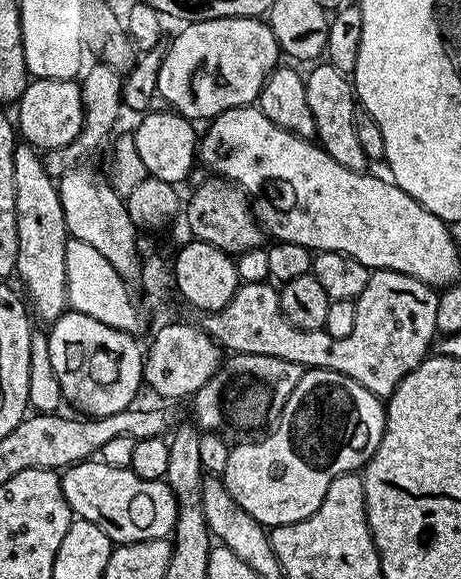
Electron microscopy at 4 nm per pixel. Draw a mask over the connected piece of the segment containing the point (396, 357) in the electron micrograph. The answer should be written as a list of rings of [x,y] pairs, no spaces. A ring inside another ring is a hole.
[[[392,269],[374,270],[369,283],[365,283],[365,291],[354,300],[357,320],[353,332],[345,339],[333,339],[323,329],[298,329],[289,323],[281,311],[279,289],[274,284],[249,282],[240,284],[225,308],[206,314],[201,328],[232,354],[269,355],[304,370],[337,371],[357,379],[375,397],[387,399],[401,379],[432,352],[437,337],[438,298],[439,293],[423,281]]]

